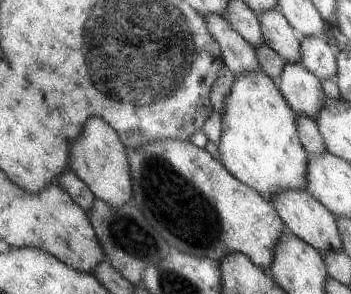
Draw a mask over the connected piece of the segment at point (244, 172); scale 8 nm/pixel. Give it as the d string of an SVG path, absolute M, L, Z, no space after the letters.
M261 68L256 72L240 73L239 75L236 75L230 88L229 96L224 98L225 109L224 113L221 114L222 134L217 146L223 165L237 179L240 179L240 182L246 183L248 186L256 189L262 196L264 196L264 198L270 201L273 200L273 196L277 193L277 190L304 190L307 187L307 162L310 158L310 154L308 154L307 150L303 147L303 144L300 144L300 140L298 140L298 132L296 132L296 124L294 124L294 120L296 120L296 114L290 110L291 106L288 106L289 102L284 100L285 96L282 96L280 91L281 90L276 88L276 84L274 84L272 77L266 74L266 72L264 72Z

